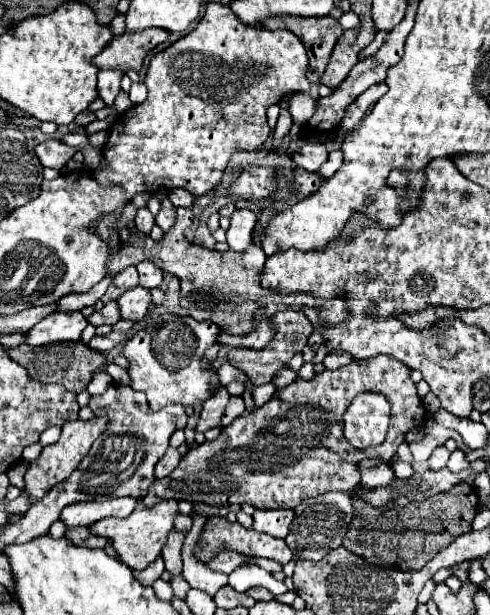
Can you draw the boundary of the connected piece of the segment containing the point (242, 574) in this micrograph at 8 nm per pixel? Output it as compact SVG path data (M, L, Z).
M255 564L241 566L241 568L233 570L229 574L229 586L233 590L237 590L237 592L247 592L253 586L263 586L263 588L267 588L273 594L273 598L279 598L281 594L289 592L287 586L285 586L285 582L275 580L269 572L265 572L263 568L255 566Z

